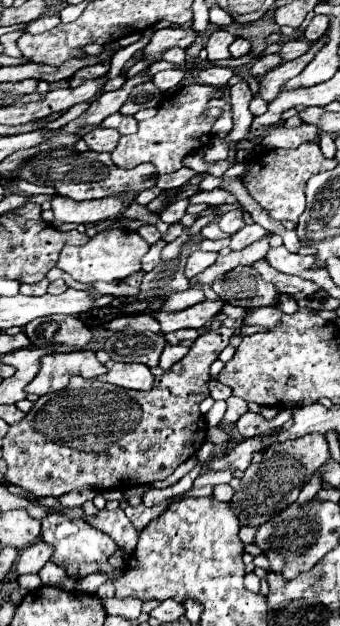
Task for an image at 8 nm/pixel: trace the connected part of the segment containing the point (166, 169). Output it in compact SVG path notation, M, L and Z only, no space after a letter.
M185 85L177 93L167 95L163 103L157 109L157 115L145 121L139 121L139 131L131 135L123 135L119 139L119 145L113 149L111 158L113 163L121 169L131 169L141 163L153 163L157 167L157 173L173 173L181 169L181 159L207 145L209 141L209 131L215 119L203 119L201 113L207 109L209 99L213 97L223 97L221 89L213 89L211 85Z

